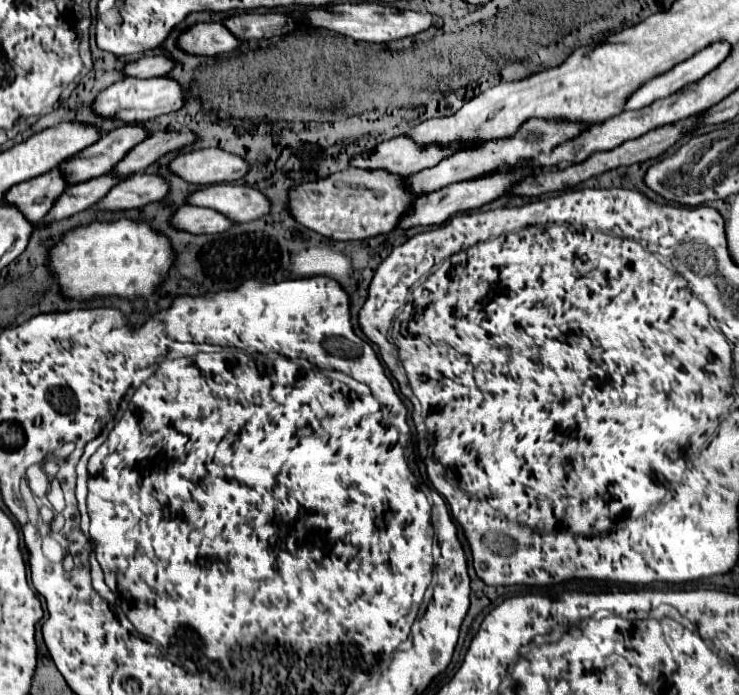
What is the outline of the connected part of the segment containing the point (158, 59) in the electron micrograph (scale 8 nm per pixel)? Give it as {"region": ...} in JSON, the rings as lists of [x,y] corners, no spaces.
{"region":[[[143,56],[135,62],[127,62],[123,66],[123,74],[127,78],[153,78],[167,74],[173,66],[175,62],[167,56]]]}

